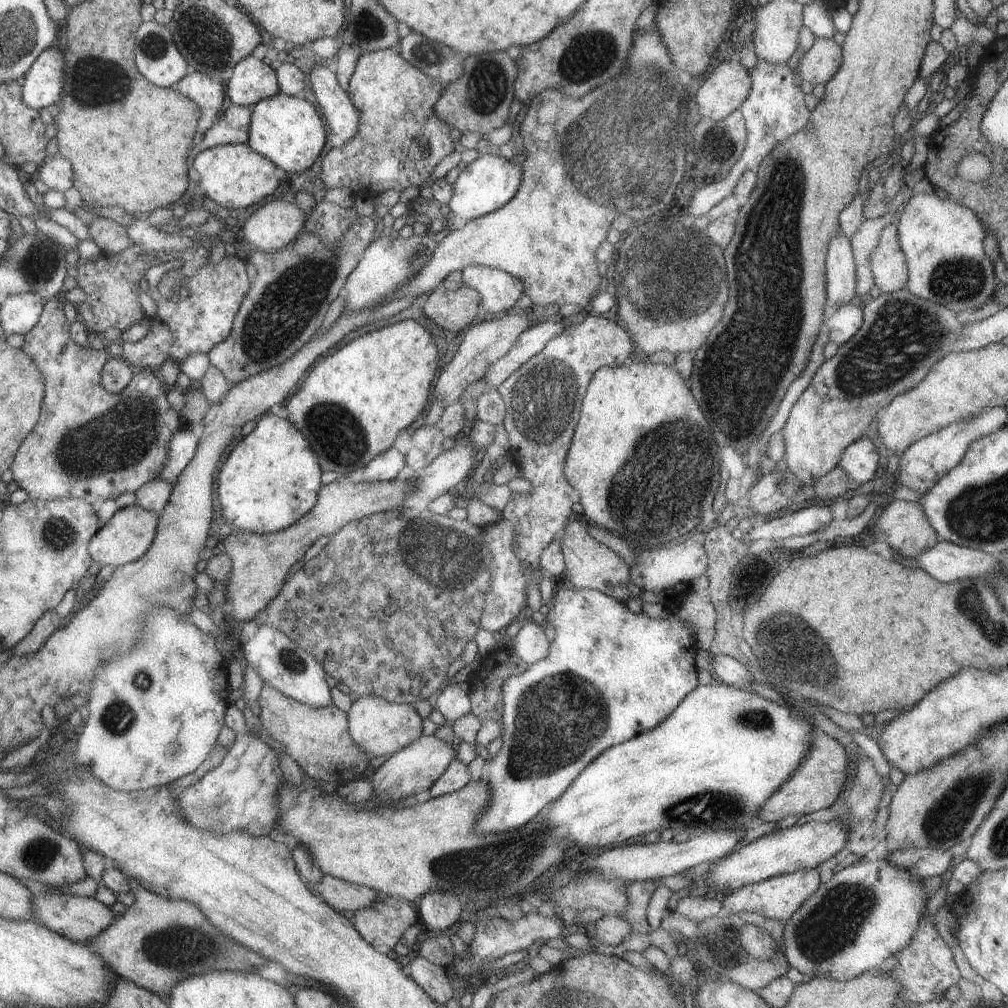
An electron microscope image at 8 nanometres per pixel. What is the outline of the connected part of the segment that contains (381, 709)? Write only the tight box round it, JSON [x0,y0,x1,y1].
[346,695,422,758]

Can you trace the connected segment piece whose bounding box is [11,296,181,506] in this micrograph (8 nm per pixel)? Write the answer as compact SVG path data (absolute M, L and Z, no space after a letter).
M58 296L43 301L38 322L24 335L20 347L41 374L44 394L39 414L41 418L15 452L11 474L17 487L25 491L29 499L51 501L74 497L95 506L106 499L114 500L125 492L135 493L143 484L158 476L166 462L167 442L181 425L178 414L167 403L161 384L153 376L153 370L135 370L131 381L118 394L107 393L101 388L100 370L109 354L106 349L93 350L73 342L69 337L70 324L65 320L62 304L63 300Z

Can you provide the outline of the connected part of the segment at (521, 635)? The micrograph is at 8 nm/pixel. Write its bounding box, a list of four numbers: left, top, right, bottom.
[509,619,549,666]

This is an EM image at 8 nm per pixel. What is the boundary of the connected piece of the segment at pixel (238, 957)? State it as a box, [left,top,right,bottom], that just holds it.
[85,879,267,1000]

